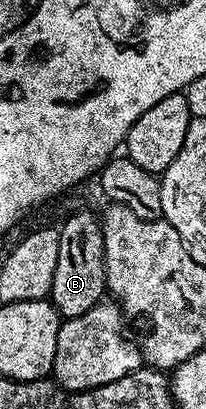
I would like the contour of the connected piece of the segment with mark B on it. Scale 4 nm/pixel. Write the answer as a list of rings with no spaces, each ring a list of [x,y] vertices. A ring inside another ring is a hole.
[[[79,211],[58,228],[57,270],[53,273],[53,285],[49,302],[63,319],[81,317],[105,295],[107,274],[103,268],[103,229],[98,218],[87,211]]]

